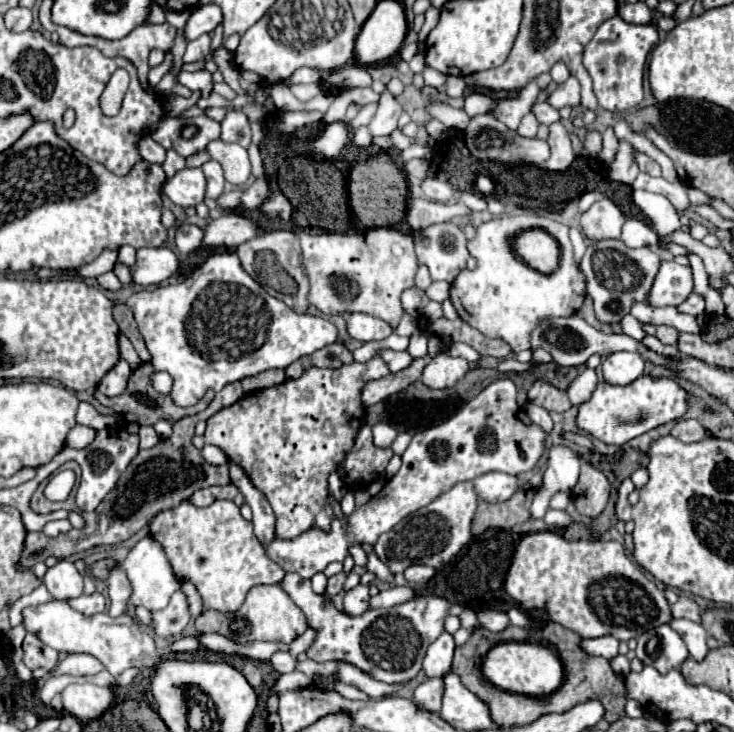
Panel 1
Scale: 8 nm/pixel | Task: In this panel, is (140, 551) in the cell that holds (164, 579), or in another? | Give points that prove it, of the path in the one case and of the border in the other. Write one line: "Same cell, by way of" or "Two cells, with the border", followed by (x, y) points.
Same cell, by way of (142, 563)

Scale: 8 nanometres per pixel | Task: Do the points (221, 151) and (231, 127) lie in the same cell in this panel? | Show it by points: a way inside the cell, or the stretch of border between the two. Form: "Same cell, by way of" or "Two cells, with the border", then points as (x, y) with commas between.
Two cells, with the border (221, 139), (224, 142), (236, 143), (248, 149)

